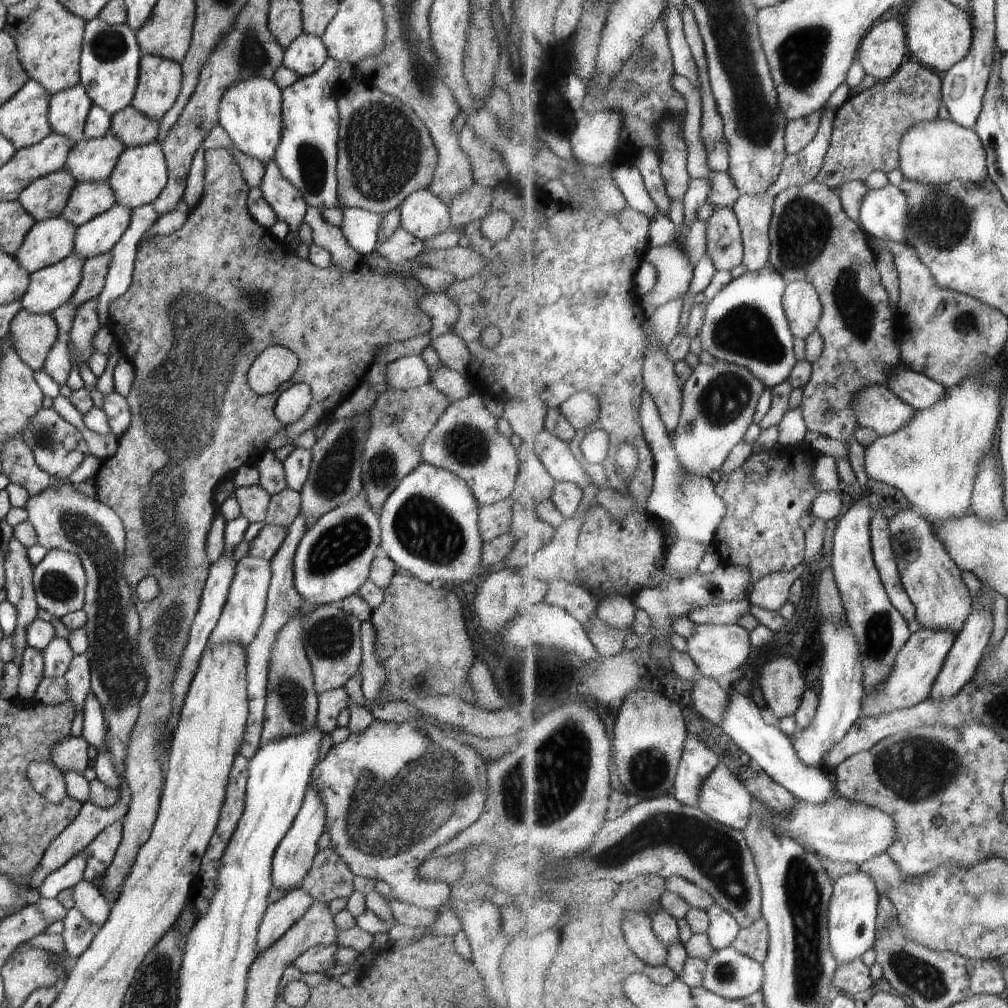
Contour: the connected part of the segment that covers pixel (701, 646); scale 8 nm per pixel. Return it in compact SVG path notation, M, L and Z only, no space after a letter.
M695 624L695 633L688 638L688 652L698 664L701 674L724 681L727 674L748 665L748 658L752 654L751 632L738 624Z

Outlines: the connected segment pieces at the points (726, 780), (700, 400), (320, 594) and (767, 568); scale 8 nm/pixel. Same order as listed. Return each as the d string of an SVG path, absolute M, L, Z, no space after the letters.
M724 763L718 764L700 794L700 808L724 826L744 831L753 815L754 798L746 784Z
M717 360L715 364L700 363L684 386L681 422L673 436L684 468L690 474L708 476L724 468L734 446L746 439L755 423L760 399L767 386L750 368Z
M361 490L346 506L324 514L307 529L294 554L294 588L309 605L324 606L356 594L368 580L374 550L381 544L381 528L376 514Z
M800 443L795 447L785 447L778 454L768 452L753 453L749 459L730 474L723 474L715 484L718 494L728 504L728 514L720 526L714 544L718 548L723 564L746 566L752 570L752 589L766 576L774 572L792 572L806 560L806 530L802 528L802 518L813 514L814 502L820 494L814 480L817 450L812 444Z

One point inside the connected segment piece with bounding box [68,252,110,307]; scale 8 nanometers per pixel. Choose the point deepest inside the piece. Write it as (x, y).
(95, 269)

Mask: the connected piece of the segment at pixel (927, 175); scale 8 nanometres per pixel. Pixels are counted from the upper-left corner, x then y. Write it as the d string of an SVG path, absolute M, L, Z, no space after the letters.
M938 119L924 122L910 130L901 146L901 169L906 180L924 182L930 186L950 182L986 182L989 174L989 155L977 129L969 129L954 120Z

